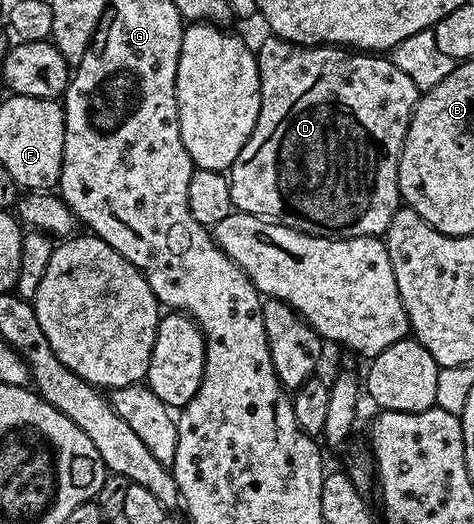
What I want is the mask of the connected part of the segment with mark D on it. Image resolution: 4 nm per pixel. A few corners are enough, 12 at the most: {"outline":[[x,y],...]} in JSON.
{"outline":[[256,45],[235,210],[382,237],[420,92],[389,56]]}

